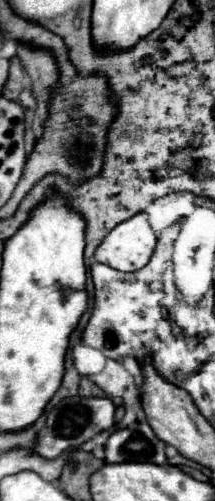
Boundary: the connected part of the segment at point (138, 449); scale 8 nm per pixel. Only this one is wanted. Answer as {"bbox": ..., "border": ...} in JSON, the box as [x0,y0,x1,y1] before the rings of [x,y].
{"bbox":[105,420,167,466],"border":[[[145,420],[109,436],[105,444],[105,462],[121,464],[125,460],[141,460],[161,466],[167,464],[165,442],[155,436]]]}

